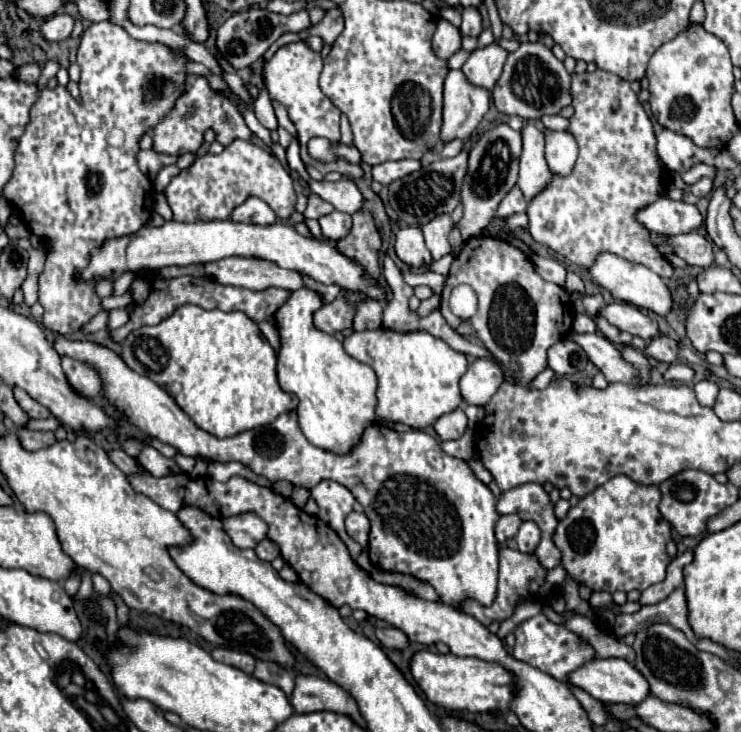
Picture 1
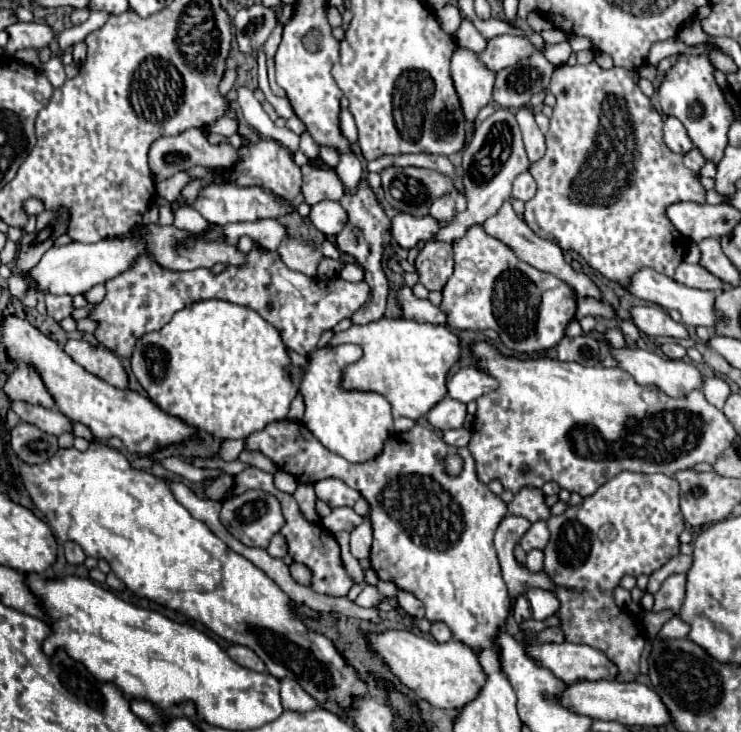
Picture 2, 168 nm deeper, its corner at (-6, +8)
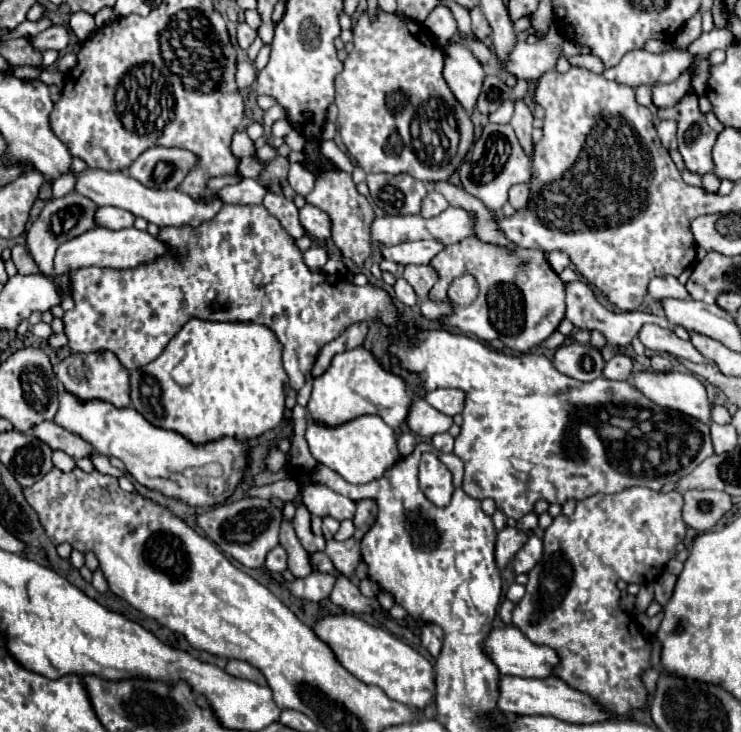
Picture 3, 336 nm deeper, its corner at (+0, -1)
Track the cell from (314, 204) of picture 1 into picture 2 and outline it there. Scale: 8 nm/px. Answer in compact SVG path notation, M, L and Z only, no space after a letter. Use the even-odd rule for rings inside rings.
M312 163L302 165L302 193L308 205L314 205L324 199L340 201L344 195L342 181L338 179L336 171L330 167L318 167Z

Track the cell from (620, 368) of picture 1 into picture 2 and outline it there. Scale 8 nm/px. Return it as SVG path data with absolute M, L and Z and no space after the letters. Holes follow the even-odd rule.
M612 349L610 353L614 355L614 359L620 363L620 367L624 371L628 371L638 385L654 385L658 387L662 393L666 393L668 397L684 397L694 389L702 389L702 373L698 371L696 365L692 363L684 363L684 361L674 361L674 359L666 359L666 357L658 357L652 351L644 351L644 349Z

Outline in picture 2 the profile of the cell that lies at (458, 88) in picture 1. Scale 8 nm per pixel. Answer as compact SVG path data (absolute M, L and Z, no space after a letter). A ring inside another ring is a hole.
M456 49L452 55L452 79L462 103L466 121L474 121L478 111L492 101L494 73L470 49Z

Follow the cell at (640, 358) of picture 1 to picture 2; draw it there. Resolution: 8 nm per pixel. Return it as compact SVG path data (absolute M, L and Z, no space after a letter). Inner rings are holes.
M614 327L614 329L606 329L604 331L604 337L606 337L606 341L612 345L612 347L624 347L624 335L622 335L622 331L618 329L618 327Z

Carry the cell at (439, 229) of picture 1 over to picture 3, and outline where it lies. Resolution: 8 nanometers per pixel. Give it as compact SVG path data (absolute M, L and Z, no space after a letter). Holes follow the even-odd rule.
M428 190L428 198L424 200L424 206L422 206L422 216L424 218L434 218L434 216L438 216L440 212L444 212L448 208L448 202L446 202L446 198L442 196L442 194L438 194L436 190Z

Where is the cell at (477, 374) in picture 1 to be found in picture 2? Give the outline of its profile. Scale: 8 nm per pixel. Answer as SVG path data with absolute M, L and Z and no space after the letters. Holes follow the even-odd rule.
M464 367L460 371L456 371L448 381L446 381L446 389L448 389L448 397L460 401L460 403L470 403L476 401L480 395L490 393L498 387L498 383L488 377L486 373L474 369L474 367Z

